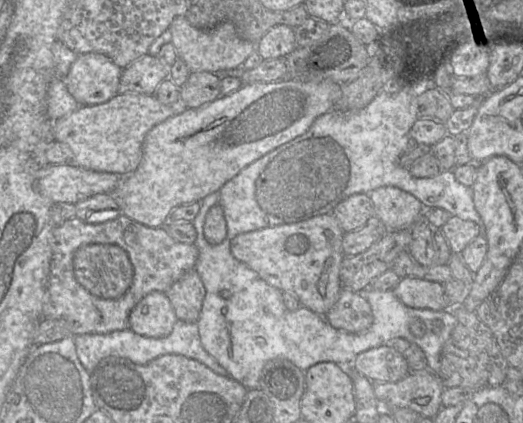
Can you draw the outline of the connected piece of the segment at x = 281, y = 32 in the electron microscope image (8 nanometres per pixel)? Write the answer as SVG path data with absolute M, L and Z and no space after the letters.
M277 25L260 39L256 48L263 60L286 57L297 48L295 30L287 25Z

